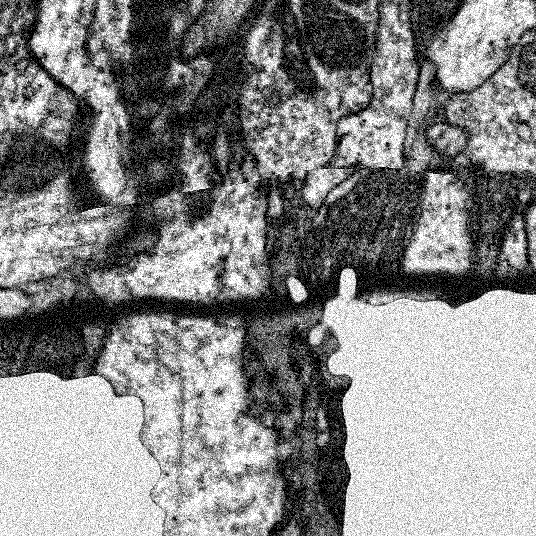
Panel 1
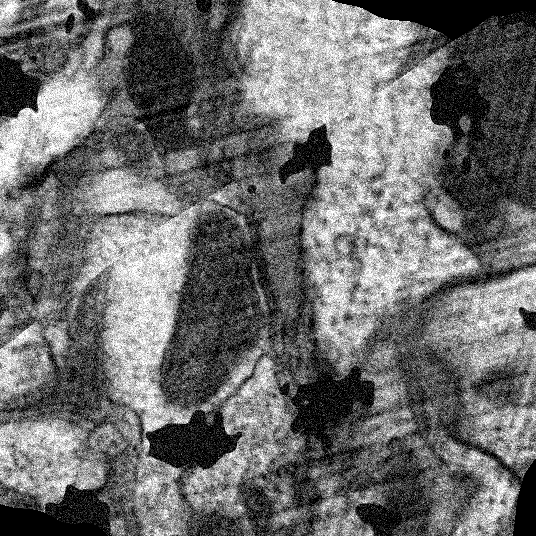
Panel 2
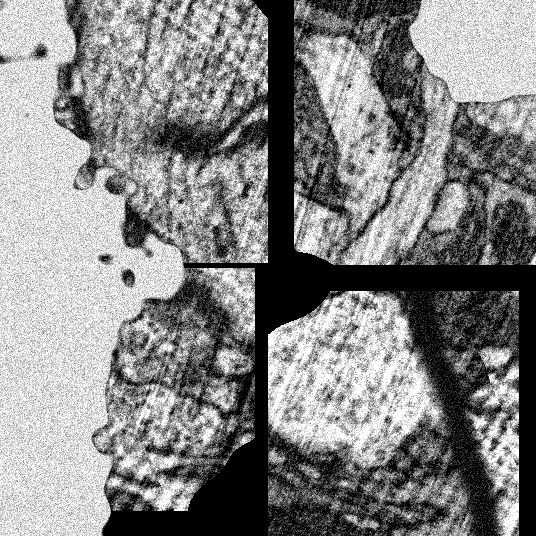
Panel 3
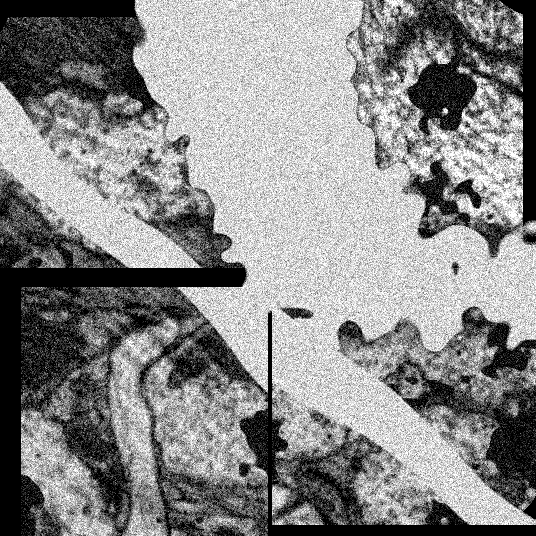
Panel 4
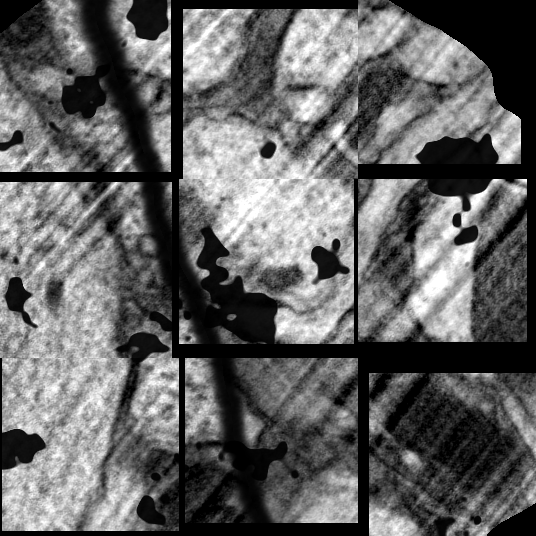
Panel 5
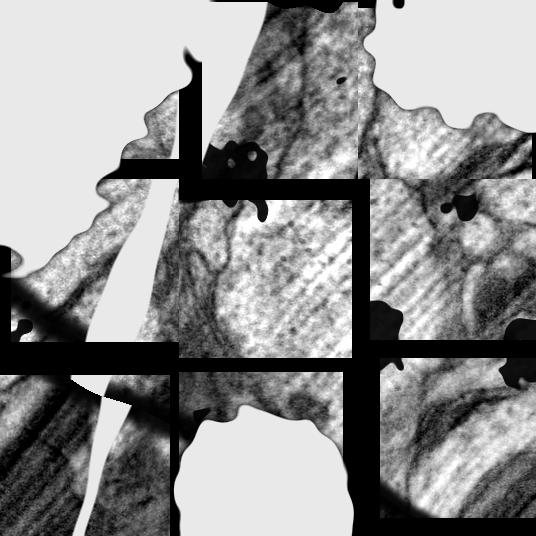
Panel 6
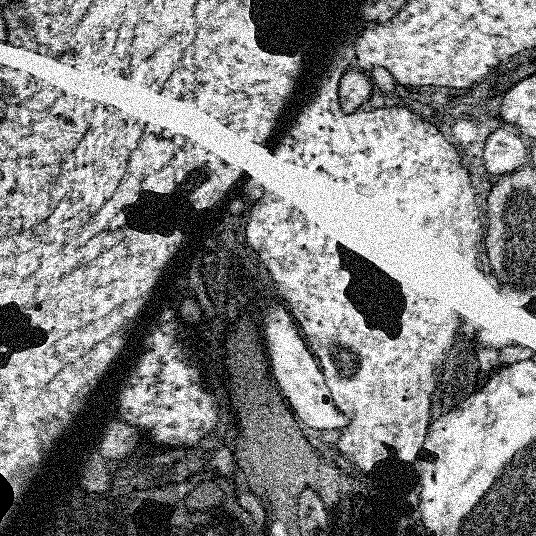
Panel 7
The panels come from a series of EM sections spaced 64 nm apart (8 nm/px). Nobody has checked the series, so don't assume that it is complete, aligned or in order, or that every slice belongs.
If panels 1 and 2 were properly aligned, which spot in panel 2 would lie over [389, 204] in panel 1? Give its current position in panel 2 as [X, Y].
[193, 367]

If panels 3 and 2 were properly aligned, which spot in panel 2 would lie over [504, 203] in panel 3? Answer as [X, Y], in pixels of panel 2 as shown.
[4, 289]

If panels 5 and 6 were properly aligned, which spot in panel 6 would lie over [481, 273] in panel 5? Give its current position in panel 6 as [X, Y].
[475, 495]

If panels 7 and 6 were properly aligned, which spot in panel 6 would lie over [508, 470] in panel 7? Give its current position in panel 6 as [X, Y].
[481, 493]

